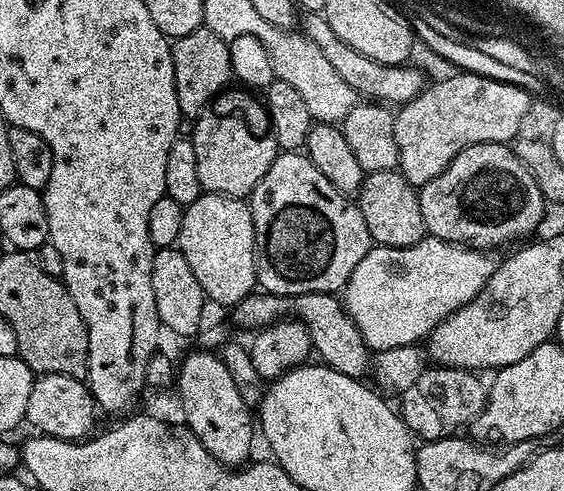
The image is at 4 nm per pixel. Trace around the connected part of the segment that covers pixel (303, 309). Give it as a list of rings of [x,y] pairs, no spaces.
[[[255,291],[249,293],[244,300],[233,306],[234,321],[242,329],[257,331],[283,319],[294,318],[302,322],[308,331],[310,343],[315,354],[318,353],[325,364],[349,377],[361,378],[362,372],[367,372],[372,361],[371,350],[366,343],[356,323],[346,312],[343,302],[333,293],[305,293],[295,297],[281,297],[275,293]]]

